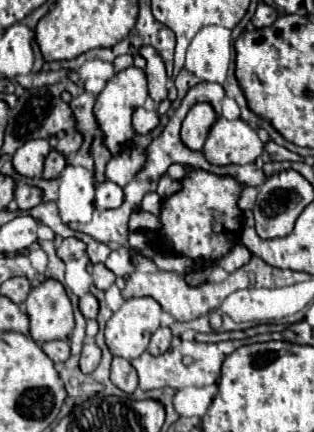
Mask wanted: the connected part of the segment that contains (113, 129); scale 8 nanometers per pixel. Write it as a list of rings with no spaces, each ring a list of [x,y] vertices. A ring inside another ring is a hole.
[[[131,65],[123,71],[119,71],[109,83],[107,87],[99,93],[97,103],[95,103],[95,117],[99,121],[99,127],[103,131],[105,137],[105,145],[109,147],[109,151],[113,155],[117,155],[127,143],[131,143],[135,131],[131,127],[131,115],[135,111],[135,107],[141,107],[147,99],[147,79],[145,79],[145,71]]]

